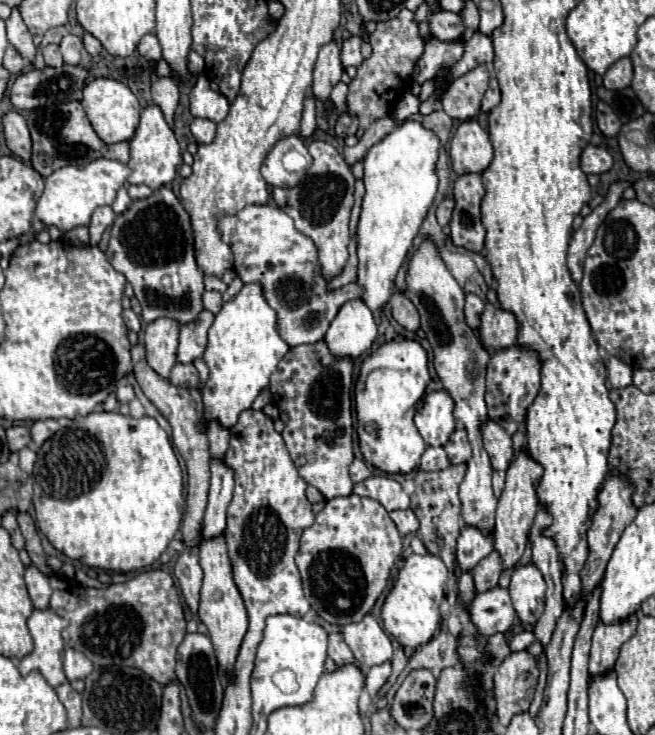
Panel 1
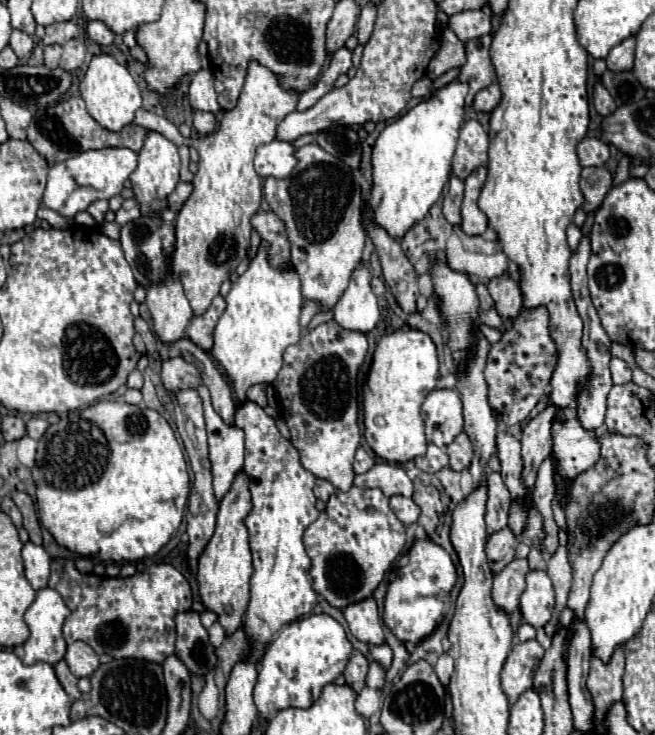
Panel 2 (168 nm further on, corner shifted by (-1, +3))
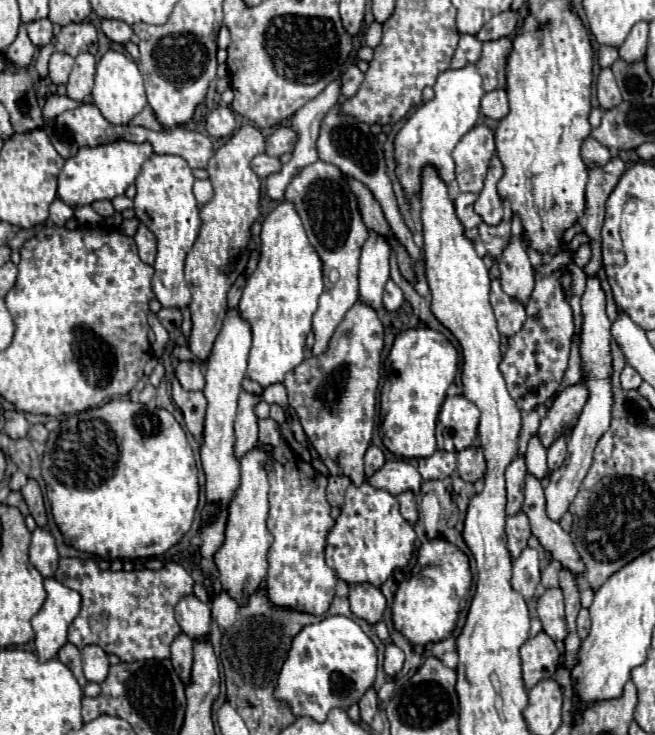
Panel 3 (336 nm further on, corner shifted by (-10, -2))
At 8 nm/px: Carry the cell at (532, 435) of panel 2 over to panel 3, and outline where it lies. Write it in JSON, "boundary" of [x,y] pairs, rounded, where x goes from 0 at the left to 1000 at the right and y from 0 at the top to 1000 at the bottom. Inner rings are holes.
{"boundary":[[[892,520],[873,522],[849,539],[843,555],[834,561],[821,582],[821,593],[834,610],[879,577],[895,544],[898,544],[898,528]]]}

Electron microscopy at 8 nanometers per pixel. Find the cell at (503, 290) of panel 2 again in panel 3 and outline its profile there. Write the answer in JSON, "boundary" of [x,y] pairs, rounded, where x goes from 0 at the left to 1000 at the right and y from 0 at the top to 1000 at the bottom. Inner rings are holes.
{"boundary":[[[797,321],[776,327],[769,343],[760,348],[760,359],[769,397],[803,414],[815,389],[815,365],[809,359]]]}

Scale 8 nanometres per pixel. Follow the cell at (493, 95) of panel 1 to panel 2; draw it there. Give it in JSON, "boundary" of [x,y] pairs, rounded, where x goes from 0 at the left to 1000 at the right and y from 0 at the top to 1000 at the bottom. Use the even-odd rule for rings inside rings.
{"boundary":[[[750,113],[744,121],[731,124],[722,135],[722,146],[728,151],[753,151],[765,135],[765,121],[759,113]]]}

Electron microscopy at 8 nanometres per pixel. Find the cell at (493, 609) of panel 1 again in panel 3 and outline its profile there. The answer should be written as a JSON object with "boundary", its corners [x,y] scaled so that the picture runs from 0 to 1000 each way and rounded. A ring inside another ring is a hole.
{"boundary":[[[803,743],[794,759],[785,762],[782,778],[782,797],[791,803],[803,816],[809,816],[824,795],[824,756],[815,746]]]}

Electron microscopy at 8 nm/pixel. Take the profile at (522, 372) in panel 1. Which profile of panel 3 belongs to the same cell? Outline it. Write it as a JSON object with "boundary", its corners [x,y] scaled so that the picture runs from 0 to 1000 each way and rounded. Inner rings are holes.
{"boundary":[[[852,365],[849,370],[827,376],[803,416],[803,438],[791,454],[776,463],[776,479],[763,495],[763,503],[773,514],[776,533],[788,544],[794,558],[812,558],[831,550],[852,533],[858,512],[867,498],[870,468],[876,457],[876,427],[864,405],[864,395],[855,384],[864,365]]]}

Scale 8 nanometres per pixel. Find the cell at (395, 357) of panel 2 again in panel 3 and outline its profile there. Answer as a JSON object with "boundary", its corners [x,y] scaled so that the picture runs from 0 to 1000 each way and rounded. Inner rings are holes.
{"boundary":[[[641,444],[614,452],[592,482],[589,522],[579,541],[586,607],[611,623],[653,623],[666,615],[663,582],[684,525],[699,506],[699,479],[678,454]]]}

